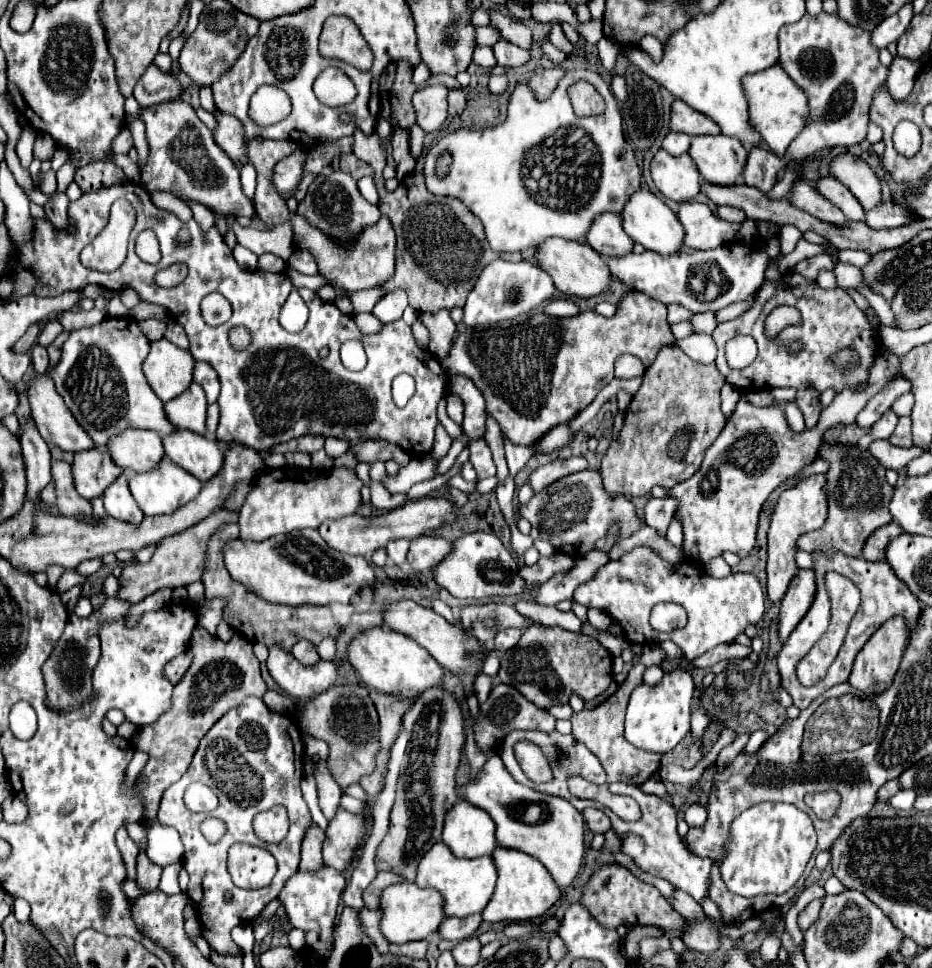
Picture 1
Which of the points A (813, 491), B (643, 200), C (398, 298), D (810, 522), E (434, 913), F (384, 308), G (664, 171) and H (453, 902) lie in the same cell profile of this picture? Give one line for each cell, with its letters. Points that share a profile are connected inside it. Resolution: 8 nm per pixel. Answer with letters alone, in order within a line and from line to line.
A D
B
C F
E
G
H

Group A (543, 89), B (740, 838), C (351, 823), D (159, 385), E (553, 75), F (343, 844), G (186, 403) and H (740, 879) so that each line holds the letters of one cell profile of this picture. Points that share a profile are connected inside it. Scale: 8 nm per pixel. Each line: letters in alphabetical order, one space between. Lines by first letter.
A E
B H
C F
D
G

